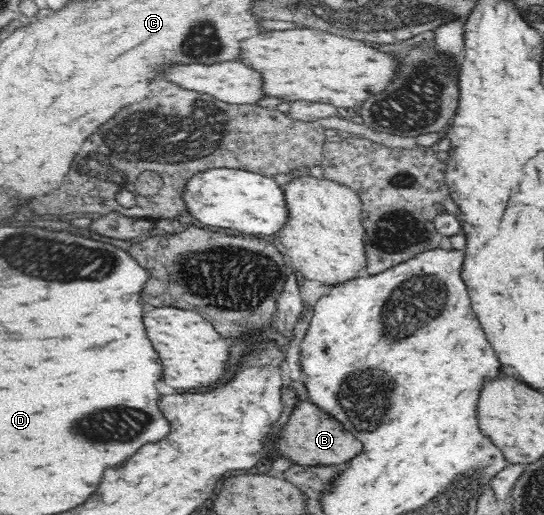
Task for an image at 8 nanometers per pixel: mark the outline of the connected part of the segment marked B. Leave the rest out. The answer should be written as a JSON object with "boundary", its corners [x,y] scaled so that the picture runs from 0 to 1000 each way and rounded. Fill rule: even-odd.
{"boundary":[[[566,777],[544,784],[533,821],[518,837],[518,880],[526,880],[537,895],[551,903],[594,905],[594,903],[636,903],[636,895],[658,887],[669,876],[665,856],[643,841],[618,810],[610,810],[603,798],[581,790],[577,781]]]}

